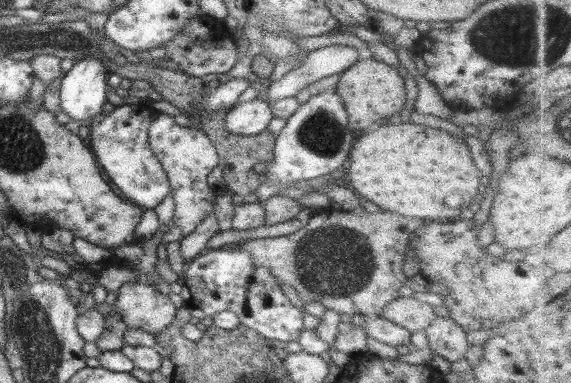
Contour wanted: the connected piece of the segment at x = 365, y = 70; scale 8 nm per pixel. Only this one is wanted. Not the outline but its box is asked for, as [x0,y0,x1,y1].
[336,58,406,129]

